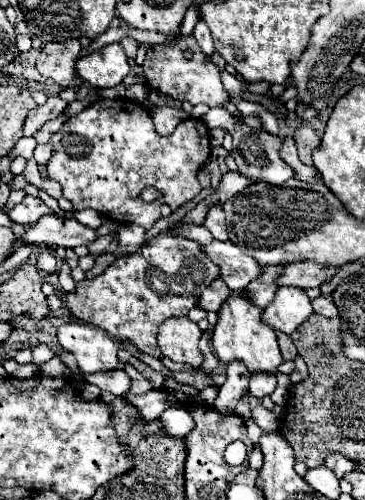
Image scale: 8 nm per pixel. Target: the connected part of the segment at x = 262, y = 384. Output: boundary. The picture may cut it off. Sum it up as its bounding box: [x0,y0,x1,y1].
[249,373,277,399]

